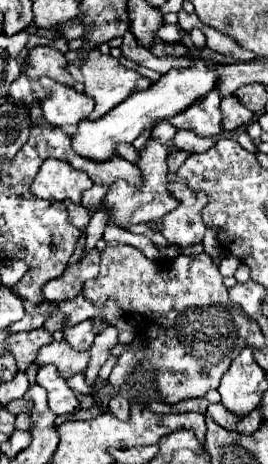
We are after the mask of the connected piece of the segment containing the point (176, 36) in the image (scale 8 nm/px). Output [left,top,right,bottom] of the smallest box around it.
[157,24,183,42]

